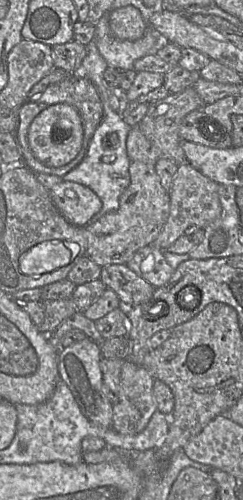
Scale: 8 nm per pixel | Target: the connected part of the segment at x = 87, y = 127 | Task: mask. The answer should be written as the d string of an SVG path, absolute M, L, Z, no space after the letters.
M74 75L70 79L48 86L42 94L32 99L39 104L66 103L74 107L82 121L83 141L78 155L68 164L52 168L51 174L64 176L85 157L90 141L103 118L103 105L95 85L86 77Z

